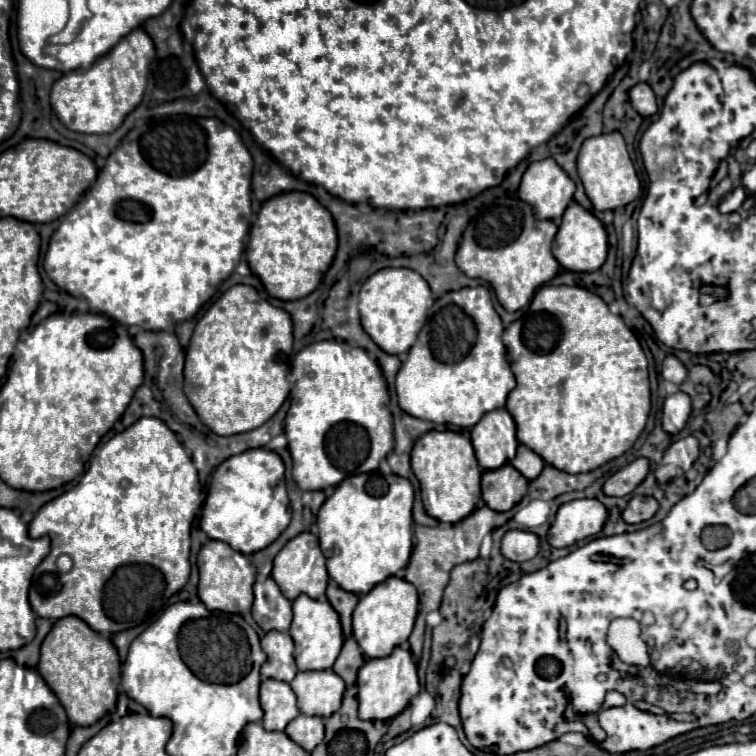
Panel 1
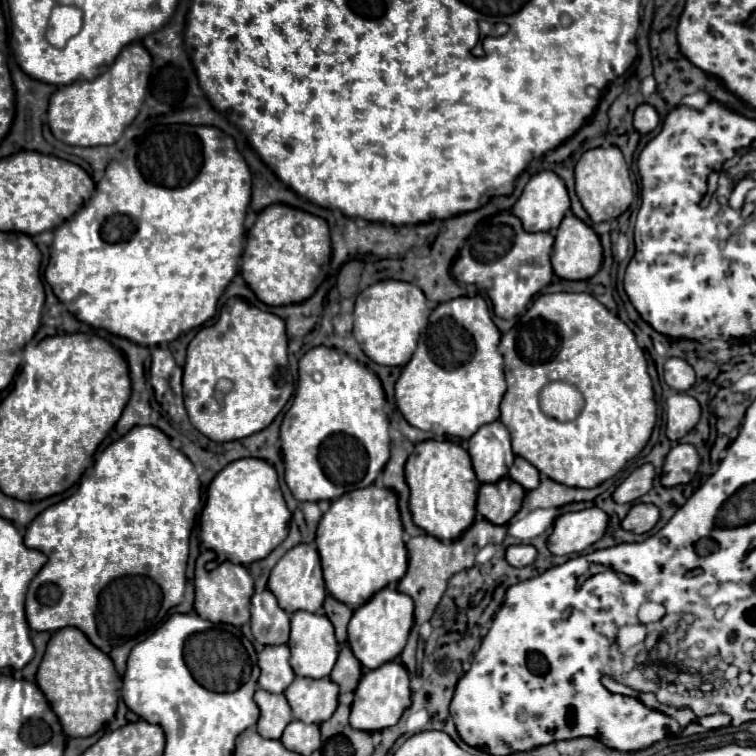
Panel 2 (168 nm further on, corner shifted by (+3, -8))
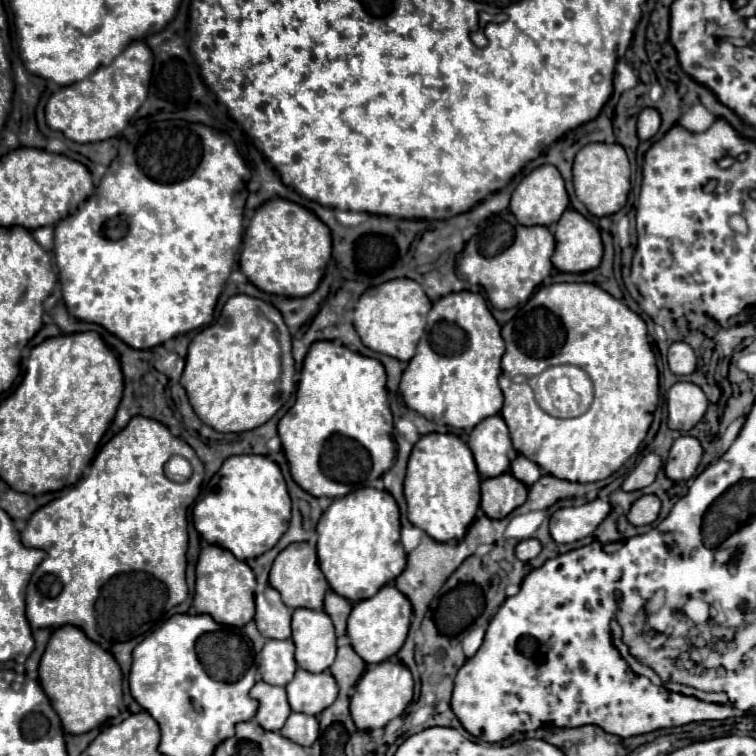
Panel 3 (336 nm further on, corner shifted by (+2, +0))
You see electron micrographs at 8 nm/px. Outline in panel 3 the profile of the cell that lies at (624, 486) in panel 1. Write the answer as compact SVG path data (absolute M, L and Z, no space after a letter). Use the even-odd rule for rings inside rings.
M648 453L644 455L644 459L636 465L636 469L626 477L622 489L624 491L634 491L634 489L644 489L650 483L654 483L658 469L662 467L662 461L656 453Z

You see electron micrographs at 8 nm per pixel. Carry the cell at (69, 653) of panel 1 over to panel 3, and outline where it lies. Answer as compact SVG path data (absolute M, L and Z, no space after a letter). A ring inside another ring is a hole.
M58 627L52 633L52 641L48 641L40 659L40 685L70 735L88 733L120 713L122 671L116 659L98 643L92 643L78 627Z

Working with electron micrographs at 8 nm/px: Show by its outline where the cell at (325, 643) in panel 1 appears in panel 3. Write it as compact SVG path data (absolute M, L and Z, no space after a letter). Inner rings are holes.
M296 609L292 613L292 641L300 669L322 673L336 657L336 635L332 619L324 611Z

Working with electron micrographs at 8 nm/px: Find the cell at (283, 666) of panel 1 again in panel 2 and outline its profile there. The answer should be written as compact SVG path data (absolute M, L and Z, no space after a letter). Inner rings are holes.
M267 645L258 654L257 664L261 669L259 685L269 693L283 693L295 679L289 665L289 647L287 645Z

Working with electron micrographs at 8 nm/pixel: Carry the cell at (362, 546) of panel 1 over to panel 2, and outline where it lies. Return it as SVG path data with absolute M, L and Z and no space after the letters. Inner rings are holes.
M369 485L331 501L329 511L319 521L315 543L321 555L327 591L353 607L367 603L375 591L393 587L407 571L403 523L393 489Z

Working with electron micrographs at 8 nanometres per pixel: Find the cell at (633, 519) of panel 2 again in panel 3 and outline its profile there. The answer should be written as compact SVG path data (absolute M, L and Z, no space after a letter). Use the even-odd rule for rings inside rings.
M642 495L628 511L628 521L632 525L650 525L660 513L660 499L656 495Z

